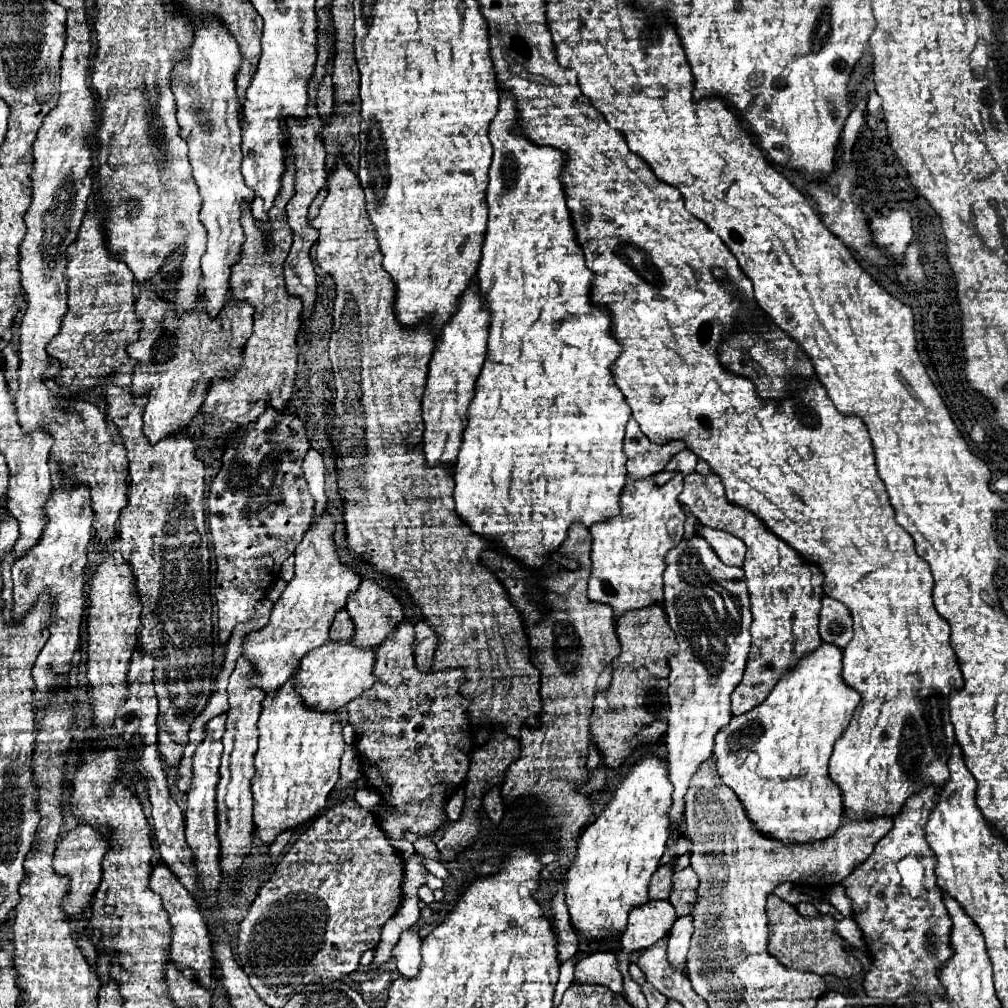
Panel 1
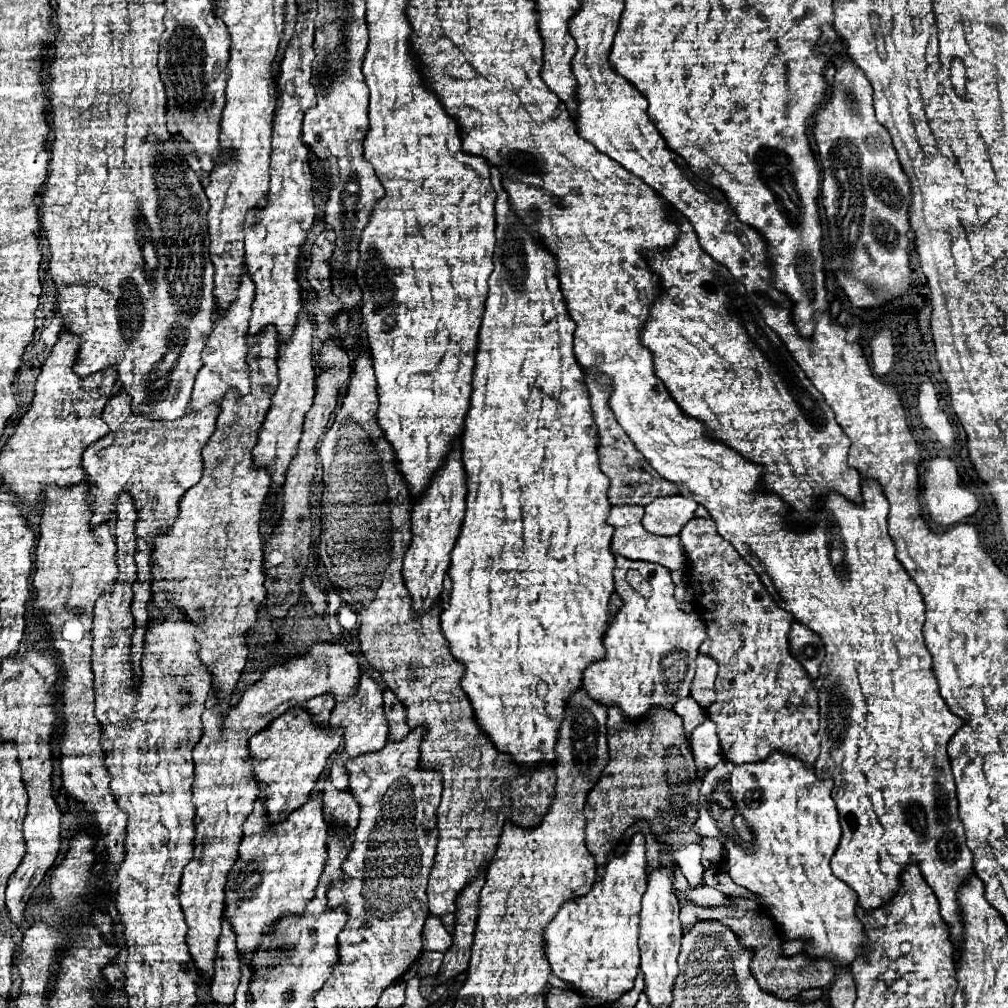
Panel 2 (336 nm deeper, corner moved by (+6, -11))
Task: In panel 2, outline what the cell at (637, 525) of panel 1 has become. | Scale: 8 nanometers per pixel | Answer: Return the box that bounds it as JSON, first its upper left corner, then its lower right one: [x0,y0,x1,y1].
[583,555,707,721]

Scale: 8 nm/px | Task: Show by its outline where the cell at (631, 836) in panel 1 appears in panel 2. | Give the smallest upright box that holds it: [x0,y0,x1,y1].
[545,833,647,1007]

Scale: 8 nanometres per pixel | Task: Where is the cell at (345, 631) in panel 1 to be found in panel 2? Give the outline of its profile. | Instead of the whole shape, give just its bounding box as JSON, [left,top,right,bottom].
[303,693,335,723]

